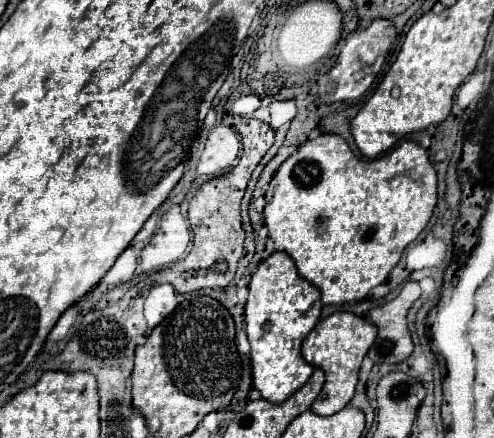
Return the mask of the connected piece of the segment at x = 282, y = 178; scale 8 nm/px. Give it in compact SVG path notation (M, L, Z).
M320 134L318 138L308 140L306 144L302 144L300 150L296 154L292 154L278 168L278 172L272 178L272 186L274 186L272 188L272 196L270 196L270 200L266 202L266 208L264 208L264 224L268 226L268 236L274 240L276 250L284 250L286 254L294 256L294 262L296 262L298 272L310 284L318 286L318 290L322 292L322 302L324 304L358 302L358 300L364 300L372 292L372 288L380 286L388 278L388 274L392 272L392 268L398 264L398 260L400 260L402 252L406 250L406 246L412 244L418 238L418 234L426 228L426 224L430 222L432 212L436 208L436 202L438 202L438 176L436 176L436 170L434 170L434 166L430 162L428 150L422 148L414 140L404 140L396 148L392 148L390 152L386 152L386 154L382 154L378 158L358 158L350 150L348 142L342 136L338 136L338 134Z

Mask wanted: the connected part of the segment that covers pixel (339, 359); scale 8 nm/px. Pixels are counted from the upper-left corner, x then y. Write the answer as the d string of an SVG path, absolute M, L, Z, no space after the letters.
M334 312L332 316L318 322L316 328L306 336L306 340L302 344L302 356L312 366L322 368L326 374L324 388L322 388L320 396L316 398L316 402L312 404L312 412L316 412L320 416L330 416L330 414L342 410L352 400L354 388L358 384L362 360L368 354L370 346L374 344L376 334L378 334L378 328L370 320L356 316L352 312Z

